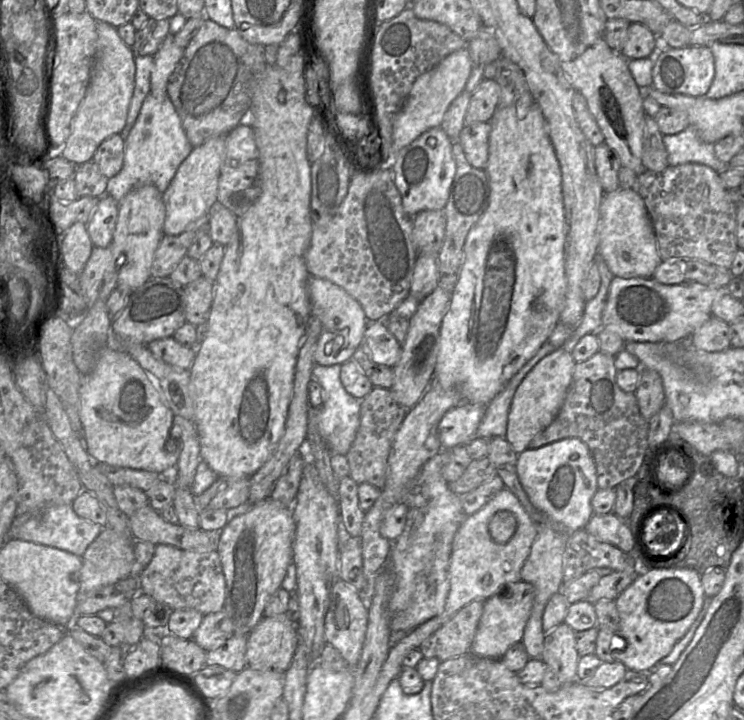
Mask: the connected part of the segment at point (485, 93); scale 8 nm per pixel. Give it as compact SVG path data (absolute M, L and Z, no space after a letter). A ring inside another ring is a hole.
M483 79L471 95L465 125L489 123L499 107L500 87L495 80Z

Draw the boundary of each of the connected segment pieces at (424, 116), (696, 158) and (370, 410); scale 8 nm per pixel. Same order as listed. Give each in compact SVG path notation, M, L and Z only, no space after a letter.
M467 47L444 58L430 71L420 75L414 82L407 100L393 122L390 160L404 147L426 131L440 127L451 103L465 90L472 71L472 61Z
M692 125L677 134L665 134L662 140L671 166L699 163L720 172L728 165L716 157L714 144L702 141Z
M373 387L360 401L360 425L346 455L350 476L358 484L370 483L380 490L385 486L388 457L394 437L408 410L395 399L391 389Z

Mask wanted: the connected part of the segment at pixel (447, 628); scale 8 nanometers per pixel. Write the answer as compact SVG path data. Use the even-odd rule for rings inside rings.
M474 600L468 603L457 611L450 620L425 639L419 646L419 650L423 657L437 658L442 662L470 652L479 620L483 612L484 602L485 600Z

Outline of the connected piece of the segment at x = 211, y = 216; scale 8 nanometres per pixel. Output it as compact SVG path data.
M216 201L207 216L207 232L213 243L227 246L238 230L238 218Z

